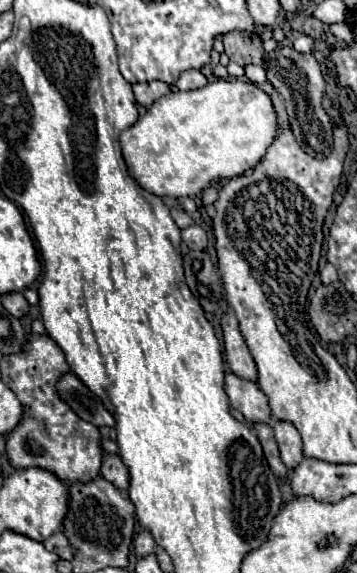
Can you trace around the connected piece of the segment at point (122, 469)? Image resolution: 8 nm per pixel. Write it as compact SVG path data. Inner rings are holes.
M104 454L104 462L102 462L100 472L108 482L114 482L114 486L118 486L118 490L122 490L122 492L128 490L130 474L118 454Z

